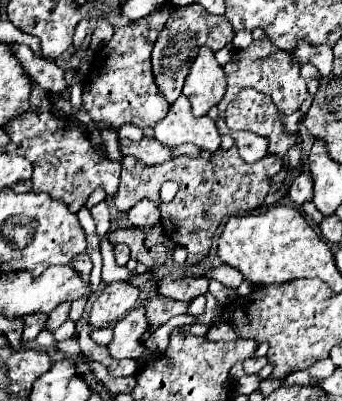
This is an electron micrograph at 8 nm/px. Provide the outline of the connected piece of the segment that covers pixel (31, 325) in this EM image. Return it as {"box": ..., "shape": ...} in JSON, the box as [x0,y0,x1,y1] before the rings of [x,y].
{"box":[21,315,47,343],"shape":[[[25,315],[25,317],[21,317],[21,319],[23,319],[23,323],[25,323],[21,341],[23,341],[23,343],[29,343],[29,341],[33,341],[33,339],[43,331],[43,325],[45,325],[45,321],[47,321],[47,315]]]}

